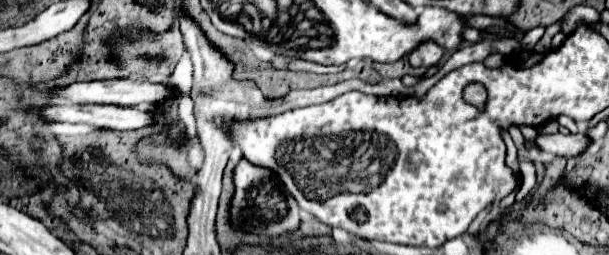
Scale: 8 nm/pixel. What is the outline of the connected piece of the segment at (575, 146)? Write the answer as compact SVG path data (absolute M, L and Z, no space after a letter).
M577 133L577 135L539 135L537 137L537 145L543 151L549 153L557 153L557 155L565 155L565 157L573 157L573 155L583 155L589 149L589 137L587 133Z

